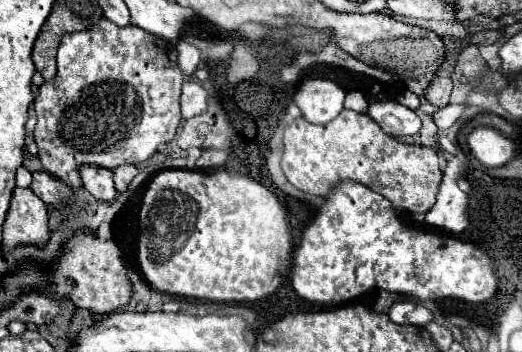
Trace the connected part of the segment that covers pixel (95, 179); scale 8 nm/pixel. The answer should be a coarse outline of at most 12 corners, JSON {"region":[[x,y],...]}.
{"region":[[81,167],[83,187],[99,201],[113,201],[113,173]]}

